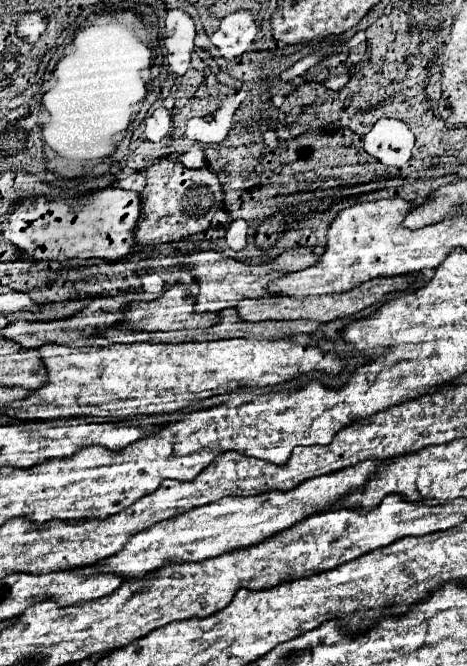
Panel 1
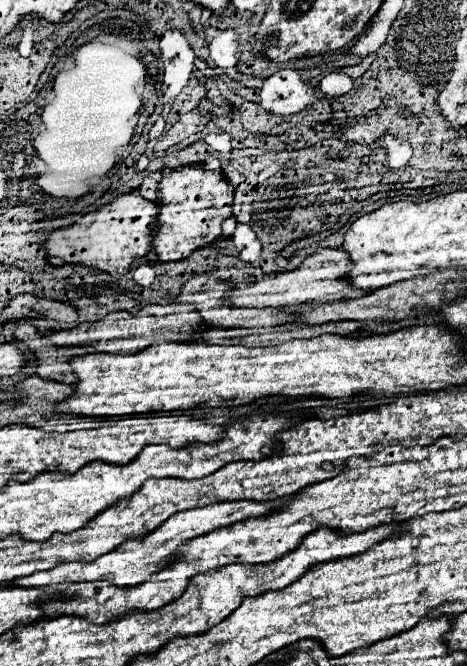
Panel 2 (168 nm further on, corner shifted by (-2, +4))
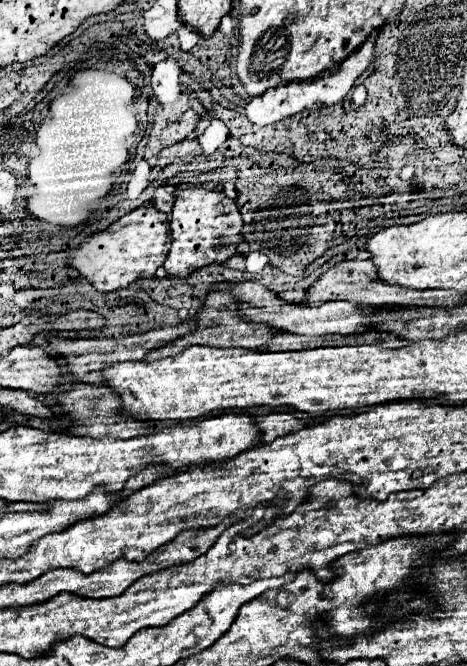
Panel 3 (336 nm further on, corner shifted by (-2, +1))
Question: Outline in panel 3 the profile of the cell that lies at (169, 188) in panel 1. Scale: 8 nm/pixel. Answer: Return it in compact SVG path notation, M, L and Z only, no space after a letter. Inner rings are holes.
M179 186L177 198L171 214L171 250L163 264L169 276L177 276L185 280L195 270L209 266L209 264L221 264L235 256L237 244L241 242L241 230L243 230L243 218L237 210L237 204L225 196L225 192L205 190L201 186Z

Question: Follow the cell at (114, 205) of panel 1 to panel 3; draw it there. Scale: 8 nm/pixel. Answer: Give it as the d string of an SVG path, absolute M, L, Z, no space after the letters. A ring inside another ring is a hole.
M141 206L111 224L107 230L89 236L79 248L71 250L69 266L77 268L79 274L93 284L95 290L113 292L119 288L127 288L139 278L155 278L155 270L163 266L169 246L169 216L153 206Z

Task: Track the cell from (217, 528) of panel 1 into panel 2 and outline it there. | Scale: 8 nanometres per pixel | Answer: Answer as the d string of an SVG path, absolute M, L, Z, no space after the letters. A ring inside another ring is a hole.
M283 497L283 501L221 501L217 505L207 505L207 507L199 507L199 509L189 509L189 511L181 511L177 515L171 515L163 525L159 525L155 531L137 537L137 539L127 539L123 541L117 549L113 549L111 553L105 553L103 557L91 561L91 563L61 563L49 571L39 571L33 573L29 577L17 579L13 585L19 587L53 587L59 583L81 583L81 581L109 581L111 585L139 585L143 581L147 581L147 577L153 577L155 573L159 573L159 569L165 569L167 565L171 565L171 557L175 555L175 549L179 549L179 545L187 543L193 537L211 533L215 529L251 519L251 517L263 517L265 513L271 513L275 509L281 509L287 501L291 501L291 497Z

